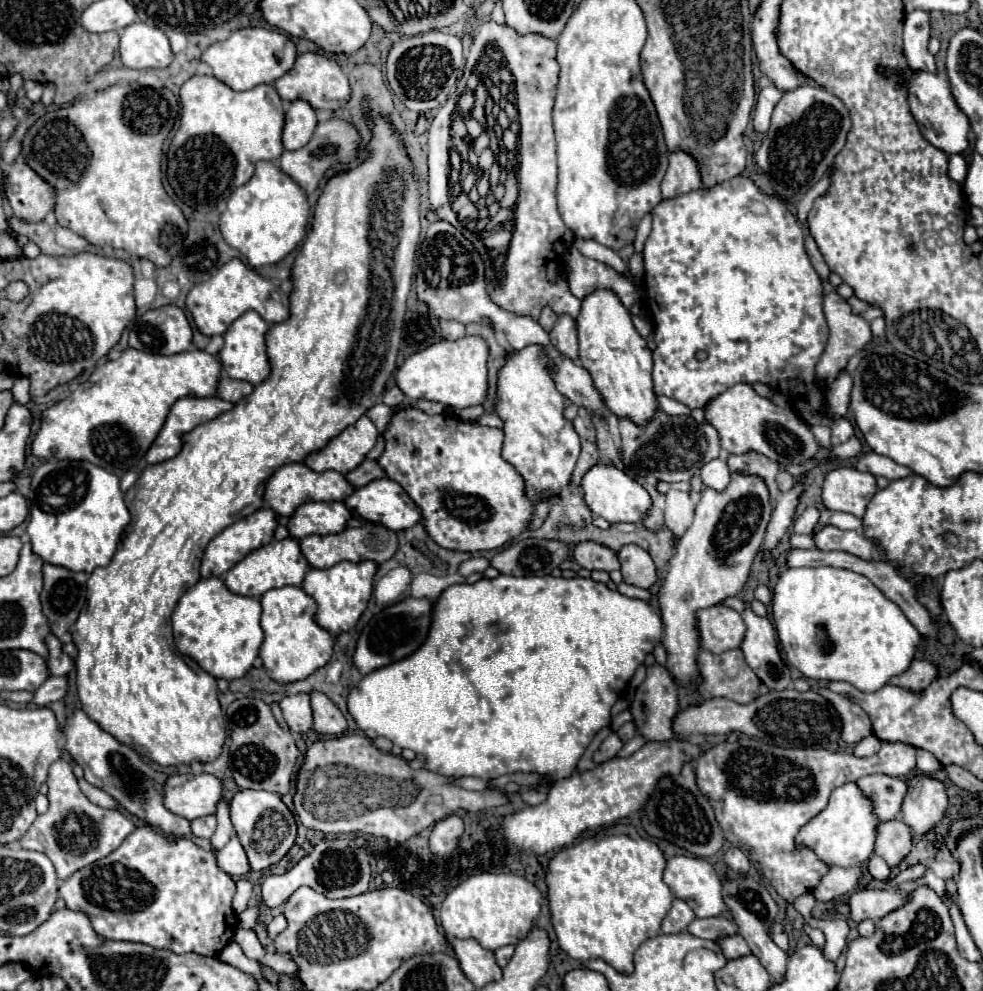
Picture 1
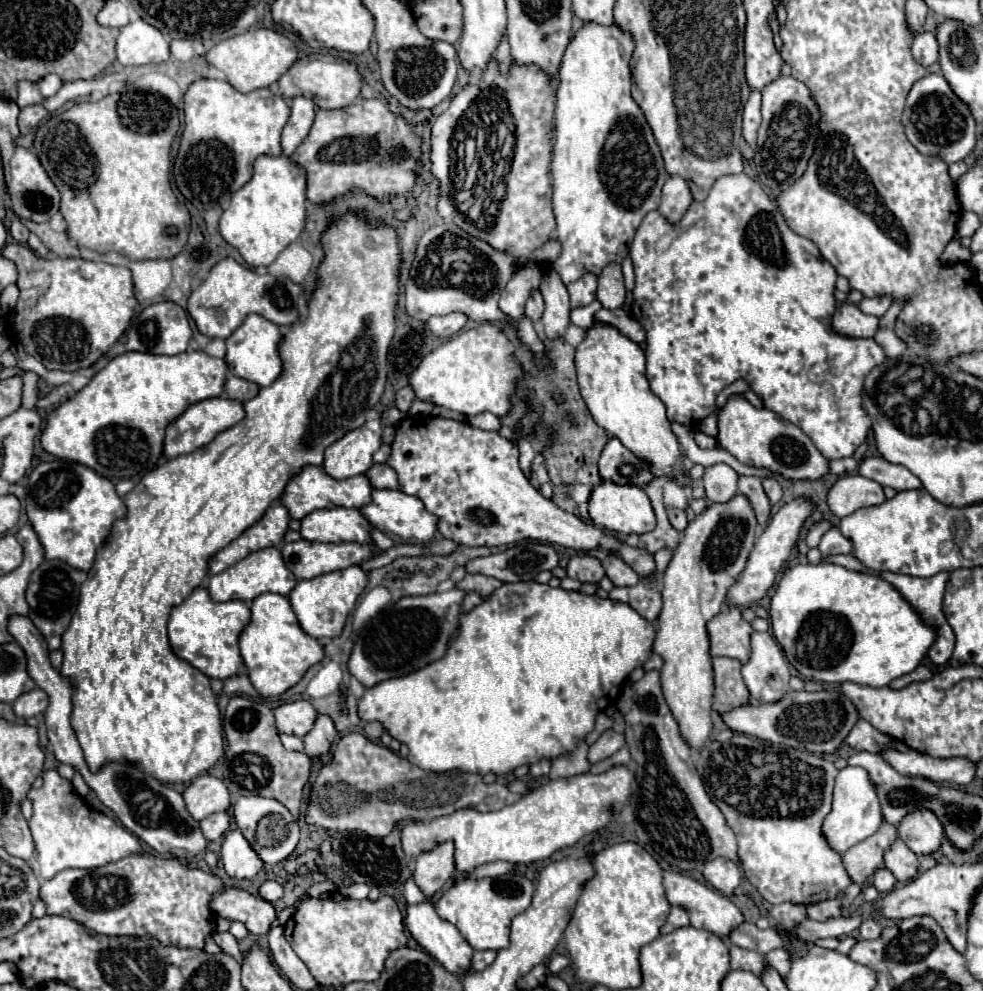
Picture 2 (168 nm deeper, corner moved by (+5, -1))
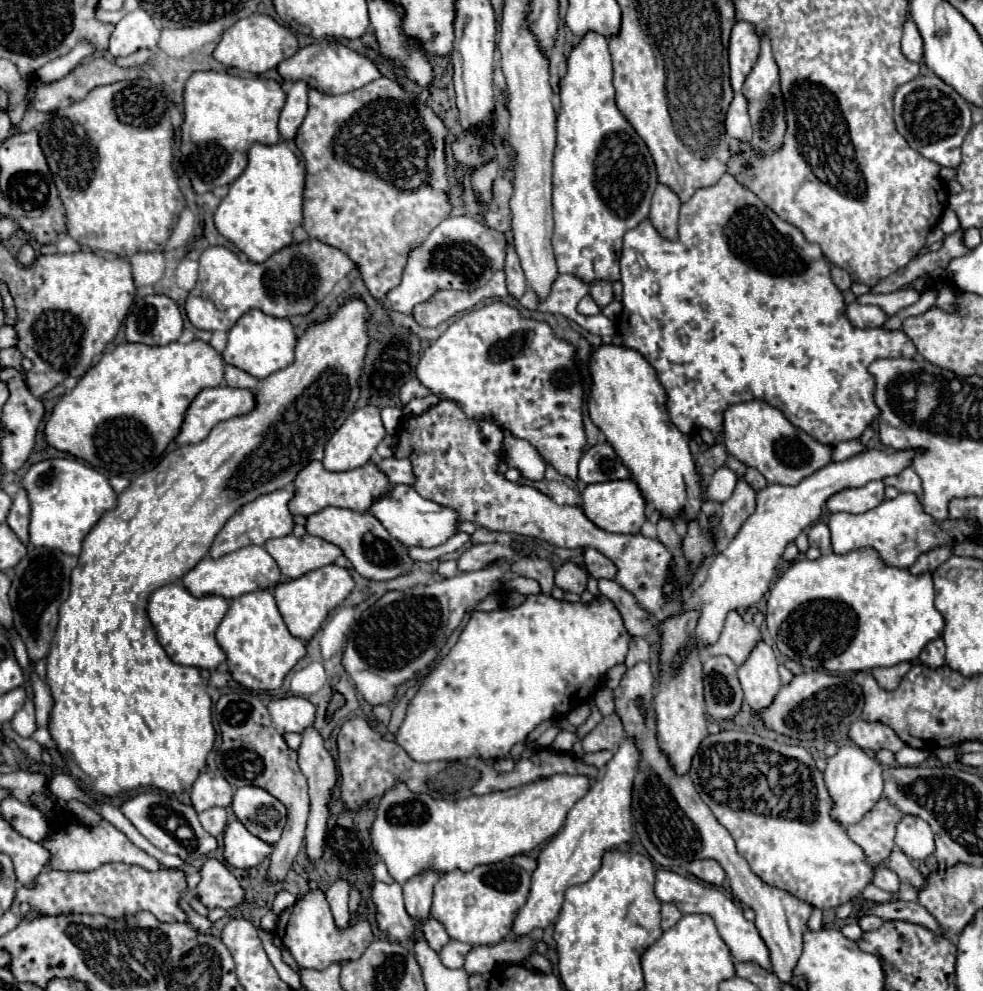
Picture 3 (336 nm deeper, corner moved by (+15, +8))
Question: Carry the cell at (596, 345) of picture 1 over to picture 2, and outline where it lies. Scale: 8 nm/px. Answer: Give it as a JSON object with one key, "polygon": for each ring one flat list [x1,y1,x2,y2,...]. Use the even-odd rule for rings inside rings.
{"polygon":[[594,322,586,330,586,338,576,346,576,370,582,398,596,420,608,434,632,450,638,458,648,460,656,476,672,476,682,480,684,456,676,436,670,430,664,404,652,394,646,380,644,350,624,336,618,328]]}

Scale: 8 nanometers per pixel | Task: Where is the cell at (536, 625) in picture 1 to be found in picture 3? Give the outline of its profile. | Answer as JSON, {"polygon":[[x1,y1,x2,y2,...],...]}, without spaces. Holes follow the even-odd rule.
{"polygon":[[530,595,526,597,526,601,518,607,518,609,498,609,498,611,492,611,492,613,484,613,484,611,476,611,472,613,468,625,462,629,456,645,450,649,450,653,442,659,440,667,434,669,422,683,420,691,414,695,414,699,410,701,408,705,408,711,406,711,406,719,402,721,400,725,400,731,398,731,398,745,406,749,406,753,416,759,416,761,438,761,438,759,446,759,446,761,452,761,452,759,464,759,464,757,482,757,486,761,490,759,500,759,504,755,508,755,508,751,512,749,512,745,516,745,518,741,524,741,526,735,538,727,542,721,546,719,552,719,554,715,566,715,572,707,578,707,582,703,586,703,588,699,594,697,596,693,596,687,600,689,604,685,604,673,618,665,618,663,624,663,624,657,626,657,626,651,628,651,628,641,630,641,630,635,628,631,624,629,624,623,622,623,622,617,618,613,618,609,614,607,614,603,606,597,600,597,600,599,594,599,590,605,584,605,584,603,566,603,566,601,556,601,554,597,546,597,546,595]]}

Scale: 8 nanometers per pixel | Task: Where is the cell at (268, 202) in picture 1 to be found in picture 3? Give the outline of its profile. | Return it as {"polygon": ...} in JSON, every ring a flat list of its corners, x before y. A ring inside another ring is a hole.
{"polygon":[[278,141,274,145,254,143,248,151,248,167,244,173,230,185,228,195,220,201,214,223,228,241,232,241,252,263,264,263,272,253,294,241,294,229,302,225,302,205,304,205,304,177,306,165,304,157,298,151,294,141]]}

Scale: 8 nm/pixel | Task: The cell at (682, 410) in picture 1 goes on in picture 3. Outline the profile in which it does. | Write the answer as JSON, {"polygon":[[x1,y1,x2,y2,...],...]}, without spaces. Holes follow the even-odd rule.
{"polygon":[[858,439,856,441,842,441,840,445,836,445,832,449,832,459,834,461,844,461,844,459,850,459,850,457,862,453,864,449,866,449,866,445,862,441,858,441]]}

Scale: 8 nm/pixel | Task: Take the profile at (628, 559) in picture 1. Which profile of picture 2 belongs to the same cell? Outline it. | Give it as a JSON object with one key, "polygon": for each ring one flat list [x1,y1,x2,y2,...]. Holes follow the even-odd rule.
{"polygon":[[608,554,602,560,602,566,606,568,606,576,614,582,614,586,636,586,640,582,640,576,616,554]]}

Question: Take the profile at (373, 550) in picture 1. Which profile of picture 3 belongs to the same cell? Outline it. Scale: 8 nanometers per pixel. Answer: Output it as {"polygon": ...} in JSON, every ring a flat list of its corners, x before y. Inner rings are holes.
{"polygon":[[296,535,268,539,264,547,274,557,286,579,302,577,312,569,320,569,324,565,334,563,334,559,342,555,336,545,314,535,304,535,300,541]]}

